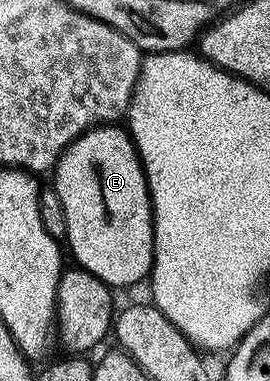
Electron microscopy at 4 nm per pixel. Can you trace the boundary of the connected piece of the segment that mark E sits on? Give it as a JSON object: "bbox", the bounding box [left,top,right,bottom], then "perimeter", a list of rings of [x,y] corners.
{"bbox":[52,124,154,288],"perimeter":[[[118,124],[90,127],[58,157],[52,177],[52,188],[56,196],[60,196],[60,204],[64,204],[64,220],[68,220],[64,242],[70,245],[78,261],[75,263],[111,288],[145,283],[154,267],[154,209],[142,158],[129,133]]]}

